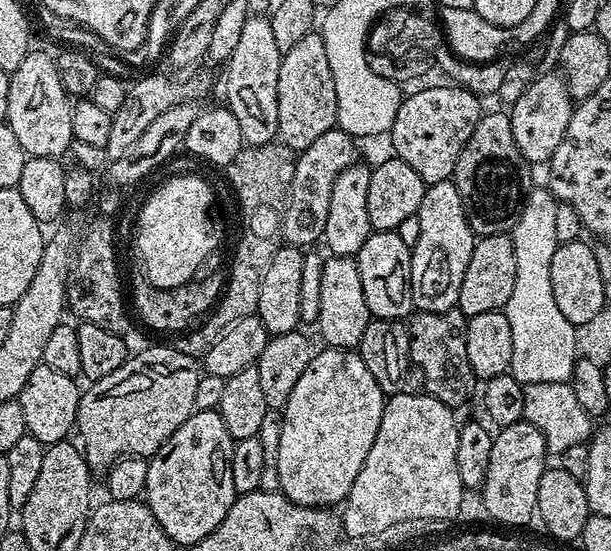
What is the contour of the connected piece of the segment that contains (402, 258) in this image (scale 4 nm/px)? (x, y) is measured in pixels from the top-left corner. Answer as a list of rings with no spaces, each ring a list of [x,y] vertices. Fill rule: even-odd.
[[[376,230],[361,244],[358,254],[354,255],[357,272],[361,272],[361,288],[365,292],[365,304],[372,318],[394,318],[407,320],[415,310],[413,288],[411,287],[411,247],[401,241],[398,230]]]

